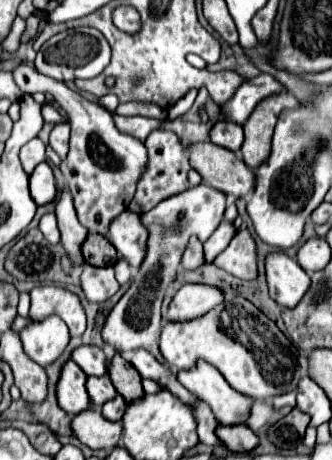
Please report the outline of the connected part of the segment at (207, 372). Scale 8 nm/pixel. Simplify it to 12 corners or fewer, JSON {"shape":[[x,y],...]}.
{"shape":[[209,362],[179,382],[211,406],[219,424],[245,424],[253,400]]}

